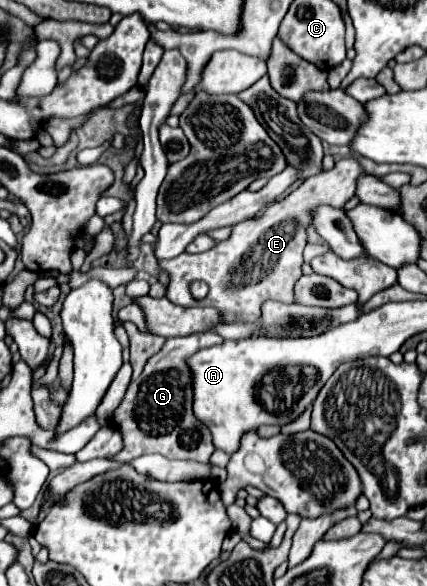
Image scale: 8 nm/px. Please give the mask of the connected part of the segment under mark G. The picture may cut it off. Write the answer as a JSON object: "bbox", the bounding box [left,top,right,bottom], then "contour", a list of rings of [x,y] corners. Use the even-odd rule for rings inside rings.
{"bbox":[111,333,223,463],"contour":[[[215,333],[173,337],[165,341],[163,349],[147,361],[139,379],[129,383],[121,405],[113,411],[113,427],[123,437],[123,449],[111,457],[113,461],[131,463],[147,453],[159,453],[167,459],[193,459],[199,463],[209,461],[215,447],[209,429],[201,421],[195,421],[195,415],[191,413],[191,375],[187,373],[183,361],[195,353],[195,349],[221,341],[223,339]]]}

